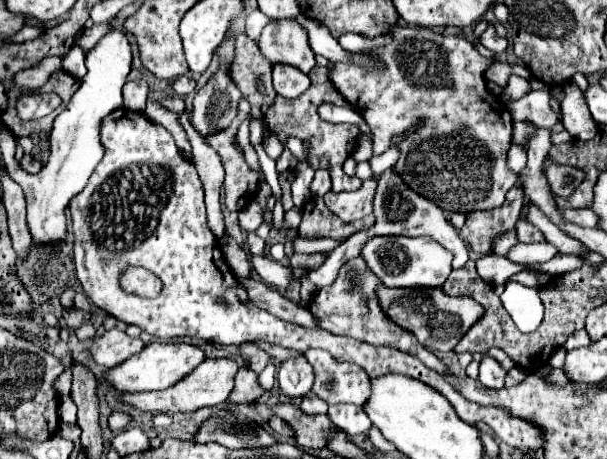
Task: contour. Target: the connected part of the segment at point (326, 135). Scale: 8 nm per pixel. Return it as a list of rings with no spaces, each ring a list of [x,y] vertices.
[[[313,67],[311,73],[309,73],[309,79],[311,79],[311,87],[297,99],[283,99],[277,95],[275,103],[269,107],[269,111],[265,113],[265,123],[269,127],[269,131],[283,131],[285,135],[293,135],[293,137],[299,137],[299,139],[309,139],[311,141],[311,167],[313,169],[327,169],[331,179],[333,179],[333,187],[331,191],[335,193],[341,193],[341,191],[355,191],[359,189],[361,185],[361,179],[357,177],[347,177],[343,173],[343,161],[351,155],[353,151],[353,143],[355,139],[359,137],[359,129],[357,125],[349,125],[349,123],[343,123],[343,125],[331,125],[327,121],[321,121],[319,115],[317,115],[317,107],[323,103],[323,101],[329,101],[333,105],[345,105],[345,99],[341,97],[341,93],[335,91],[335,85],[329,77],[331,73],[331,67]]]

